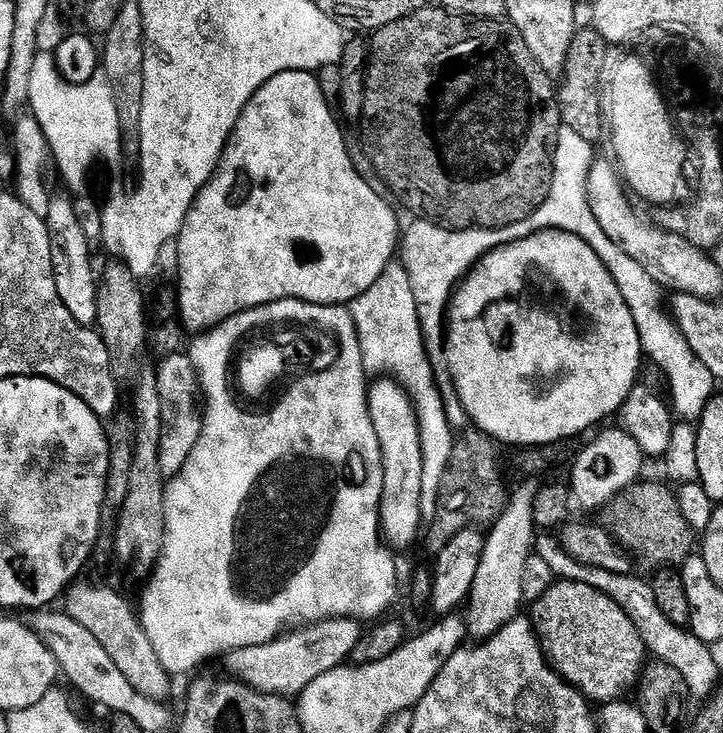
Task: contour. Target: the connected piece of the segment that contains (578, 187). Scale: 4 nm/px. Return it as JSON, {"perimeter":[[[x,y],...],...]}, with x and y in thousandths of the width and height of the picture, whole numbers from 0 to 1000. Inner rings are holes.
{"perimeter":[[[776,171],[769,180],[769,190],[766,194],[770,199],[783,199],[780,202],[780,221],[775,221],[775,246],[772,246],[772,262],[763,265],[763,270],[758,273],[758,278],[748,277],[746,282],[737,288],[725,300],[707,304],[703,310],[692,311],[656,311],[653,325],[661,330],[664,338],[672,336],[680,327],[697,326],[703,336],[721,332],[729,326],[734,326],[743,321],[744,314],[755,314],[758,311],[772,311],[783,317],[791,317],[794,321],[815,330],[820,344],[828,351],[824,351],[831,362],[844,374],[849,375],[855,383],[863,382],[863,368],[869,366],[863,360],[863,349],[858,349],[858,344],[852,344],[846,334],[851,333],[848,327],[838,330],[833,325],[833,319],[827,317],[828,308],[824,308],[816,295],[808,295],[808,289],[802,289],[802,284],[808,284],[808,278],[815,278],[812,270],[812,240],[815,232],[811,231],[811,198],[815,196],[794,173]]]}

